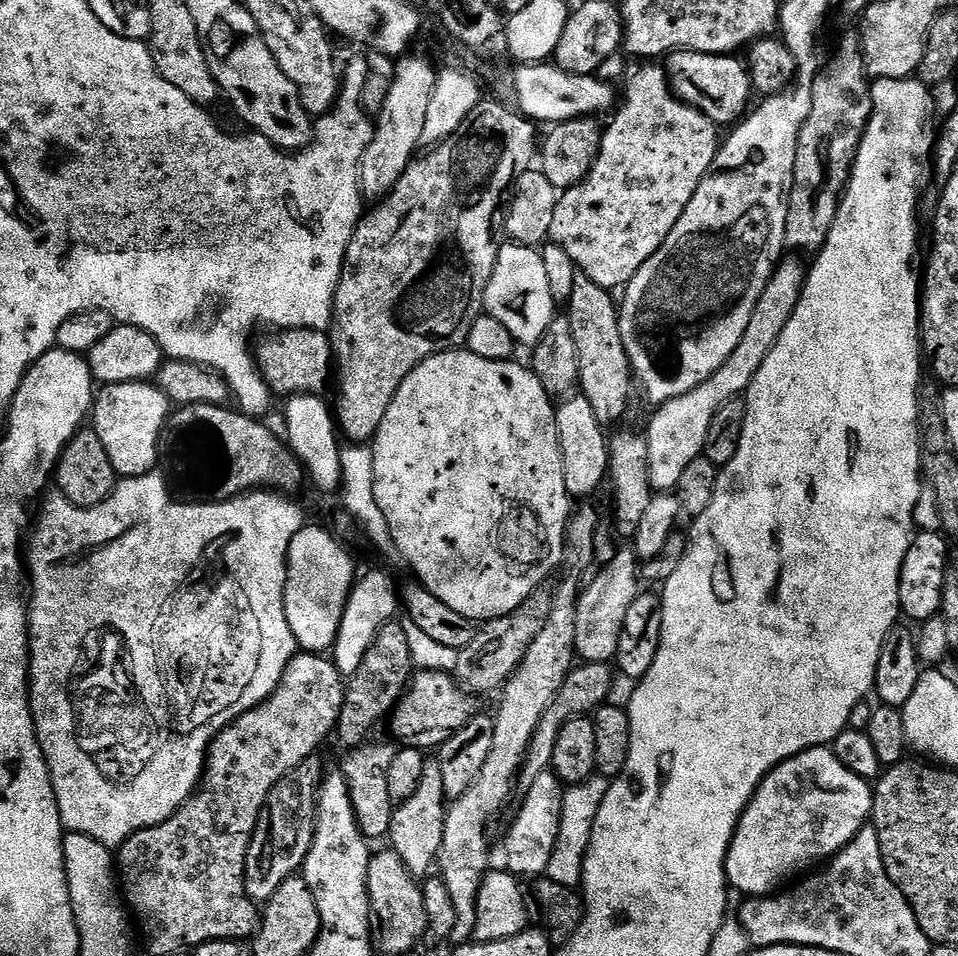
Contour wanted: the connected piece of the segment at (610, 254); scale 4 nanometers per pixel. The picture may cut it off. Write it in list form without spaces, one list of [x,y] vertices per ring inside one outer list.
[[[644,62],[640,69],[628,80],[628,86],[615,109],[616,117],[612,125],[604,128],[604,142],[600,154],[588,179],[571,185],[568,192],[556,202],[556,213],[552,219],[555,239],[560,242],[573,240],[576,243],[575,255],[593,264],[600,272],[612,276],[616,284],[623,280],[631,281],[647,262],[666,242],[666,238],[690,206],[690,200],[700,183],[712,171],[716,154],[722,143],[722,132],[707,111],[699,112],[688,104],[683,104],[672,93],[668,76],[656,62]]]

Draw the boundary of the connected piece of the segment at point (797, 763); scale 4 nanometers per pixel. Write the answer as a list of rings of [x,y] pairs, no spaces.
[[[832,746],[808,748],[800,755],[782,761],[769,772],[748,804],[733,837],[730,872],[734,877],[735,887],[737,884],[742,891],[748,892],[744,894],[771,893],[781,887],[779,884],[783,880],[796,875],[799,877],[841,852],[865,828],[869,823],[868,815],[872,812],[874,788],[873,785],[872,788],[868,785],[871,783],[855,767],[847,768],[843,759],[845,757]]]

